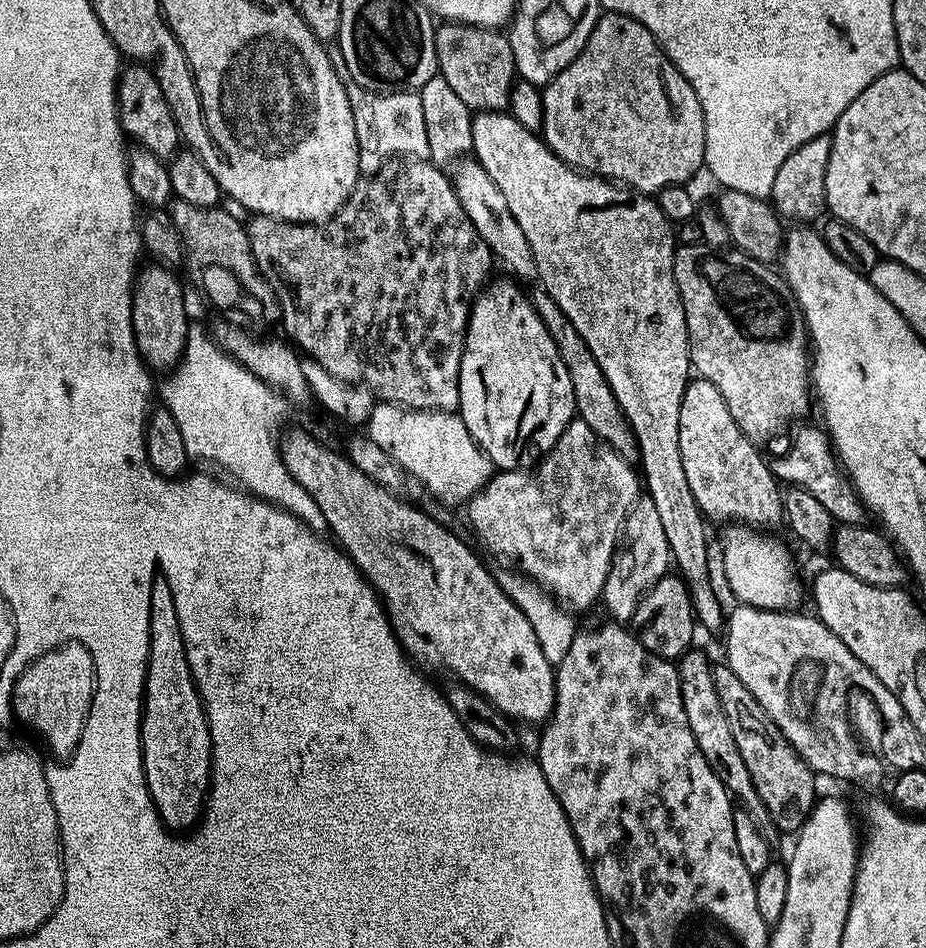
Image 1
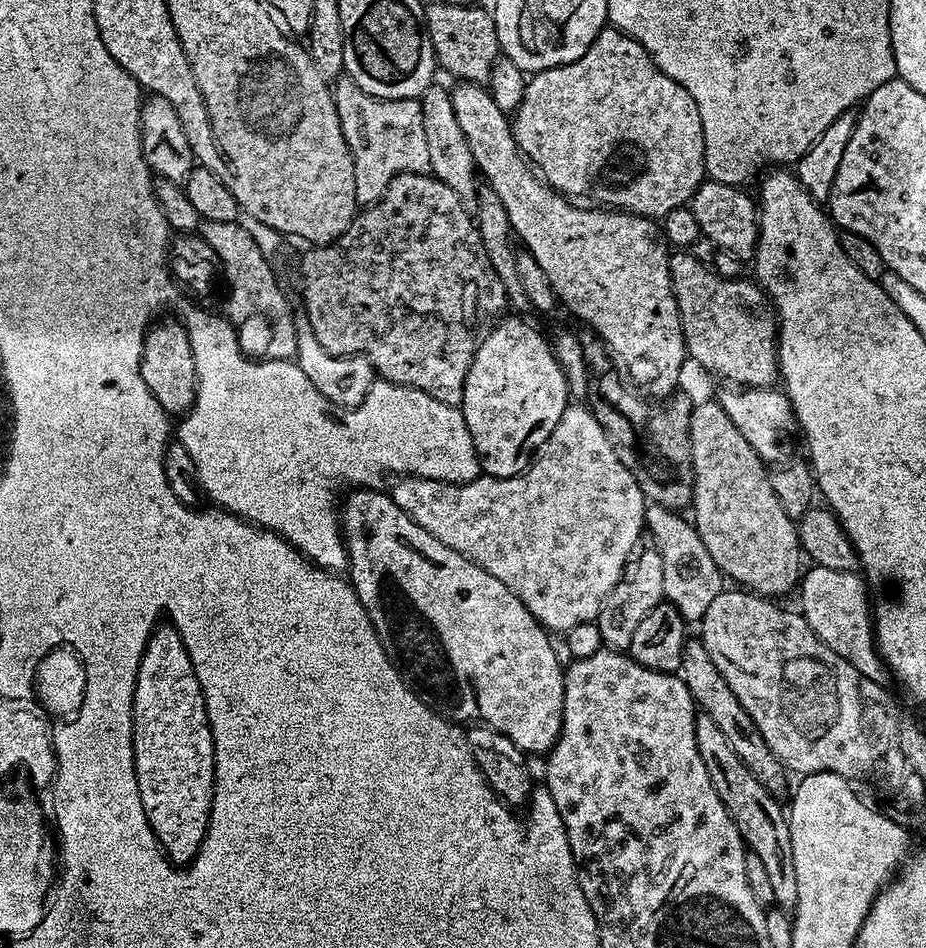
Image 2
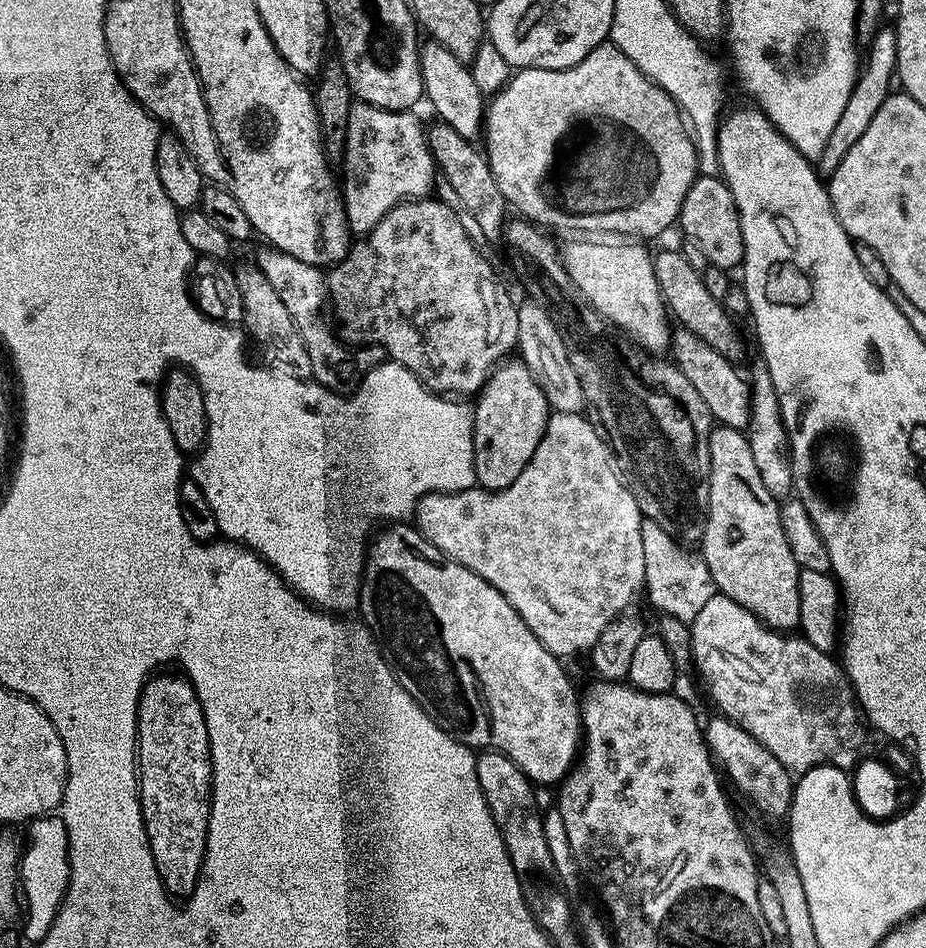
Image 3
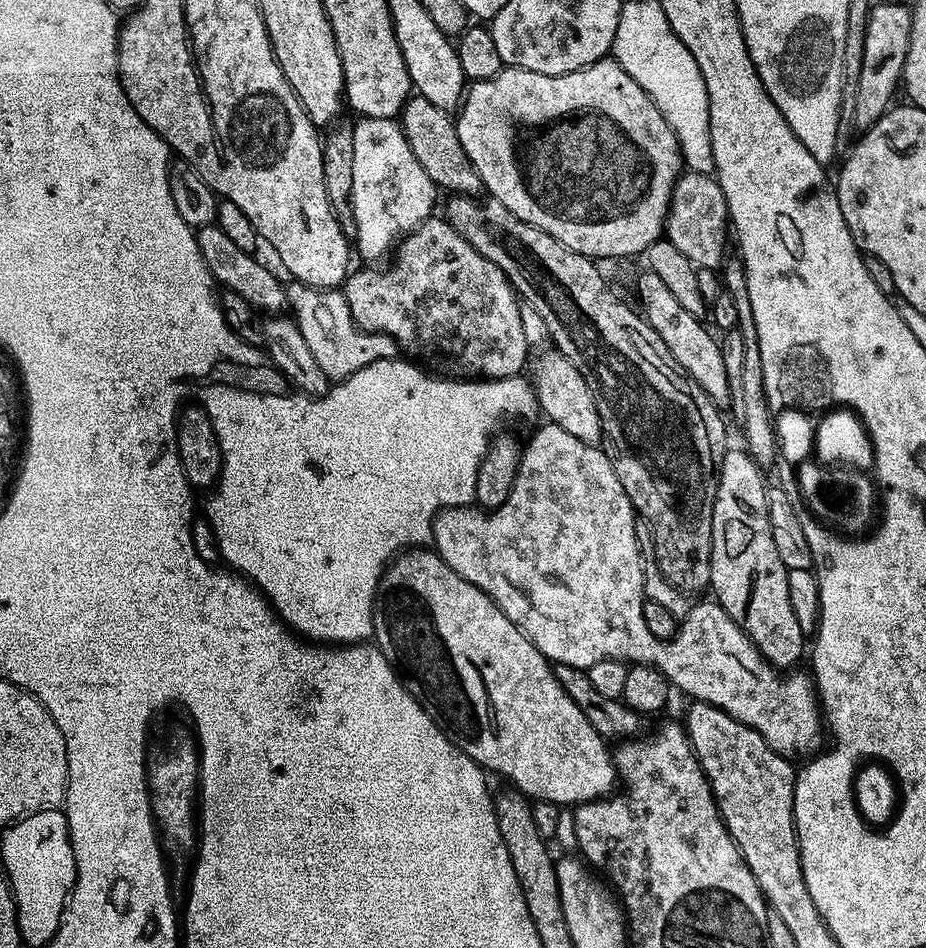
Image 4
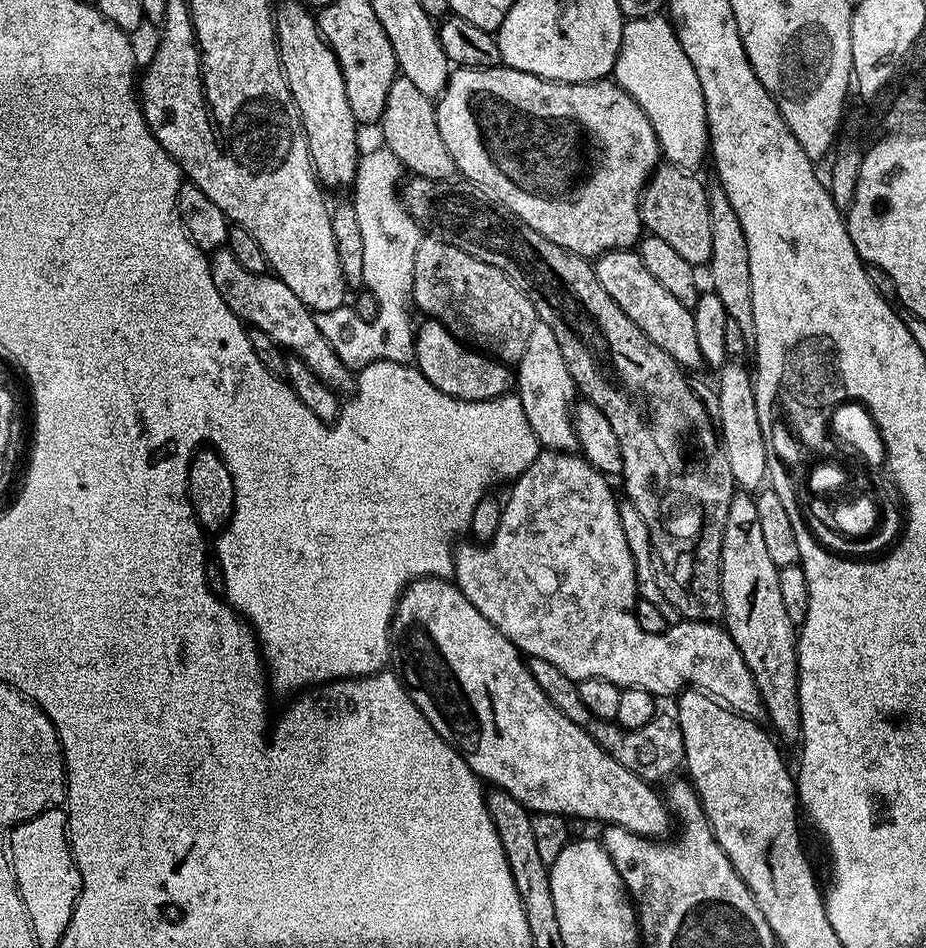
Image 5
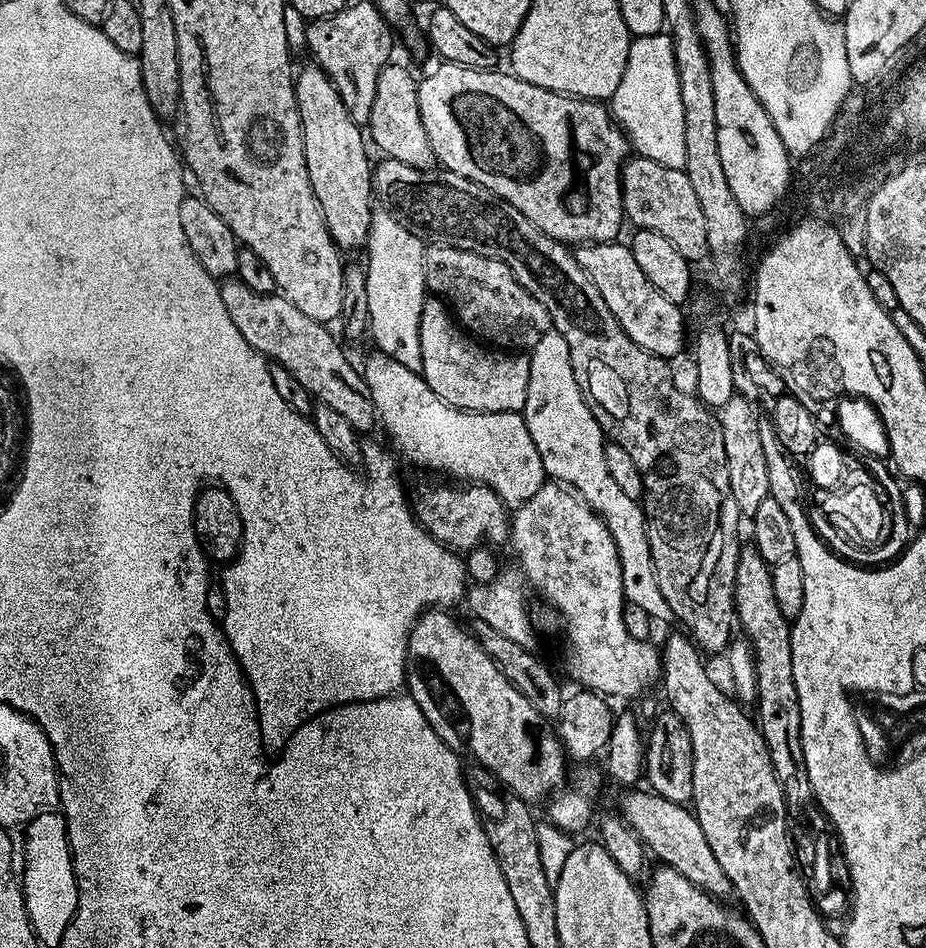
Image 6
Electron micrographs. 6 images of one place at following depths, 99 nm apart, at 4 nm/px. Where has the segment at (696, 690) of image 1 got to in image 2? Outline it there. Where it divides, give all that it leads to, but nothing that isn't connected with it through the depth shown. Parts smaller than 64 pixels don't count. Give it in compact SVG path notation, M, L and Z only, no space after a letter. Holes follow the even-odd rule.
M697 715L694 726L694 742L698 742L698 754L710 782L722 798L730 818L736 823L738 834L749 852L758 854L770 877L774 889L775 905L785 910L795 909L798 902L798 870L794 870L794 846L790 838L790 826L785 809L780 809L780 800L764 788L762 782L747 768L730 741L722 734L721 727L708 715Z

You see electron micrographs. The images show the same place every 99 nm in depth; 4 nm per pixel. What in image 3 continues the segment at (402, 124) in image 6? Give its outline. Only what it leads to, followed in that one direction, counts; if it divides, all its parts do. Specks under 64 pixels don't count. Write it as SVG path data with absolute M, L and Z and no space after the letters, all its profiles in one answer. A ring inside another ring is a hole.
M436 122L433 128L426 132L428 148L432 158L436 161L442 176L450 182L450 186L458 194L459 201L466 210L471 211L471 216L478 222L488 241L496 242L506 232L506 221L510 216L510 205L505 200L502 190L498 190L498 182L488 165L487 155L475 147L473 141L462 138L458 130L443 122ZM509 212L509 213L508 213Z

